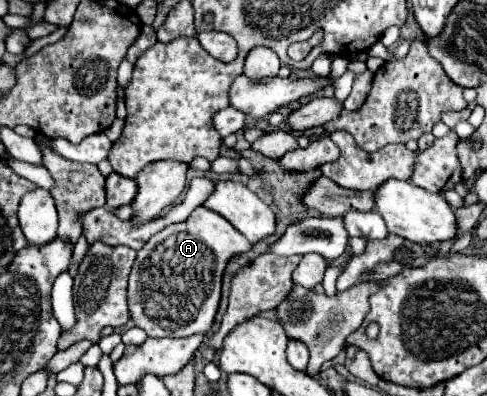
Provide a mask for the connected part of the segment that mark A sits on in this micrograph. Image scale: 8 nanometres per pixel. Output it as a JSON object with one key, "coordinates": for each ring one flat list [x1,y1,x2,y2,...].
{"coordinates":[[199,206,195,212,179,222,179,224,169,224,147,244,137,252,135,264,129,274,129,288,127,288,127,298,129,298,129,312,131,320,135,326,143,328,147,336,171,336,171,338,187,338,193,334,205,334,215,318,219,298,221,298,221,276,225,270,225,262,241,252,247,252,251,244,223,218,215,216,215,212]]}

